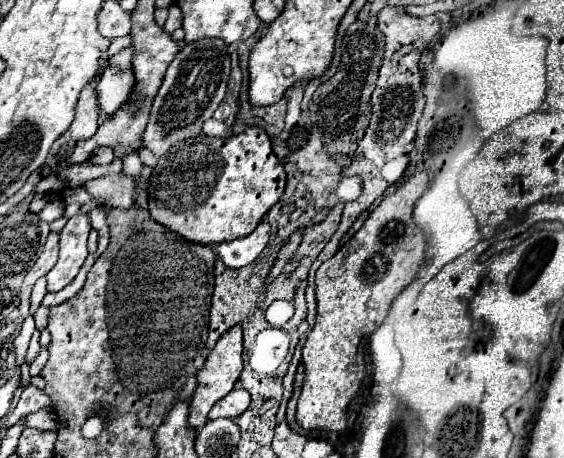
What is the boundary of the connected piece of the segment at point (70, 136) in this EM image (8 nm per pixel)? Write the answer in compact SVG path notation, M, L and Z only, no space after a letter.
M97 78L91 80L91 84L87 84L87 88L83 88L77 106L75 106L75 118L69 126L69 130L57 138L55 146L61 146L63 142L79 142L79 140L89 140L91 136L95 136L97 126L99 126L99 110L97 110L97 100L95 100L95 84Z

